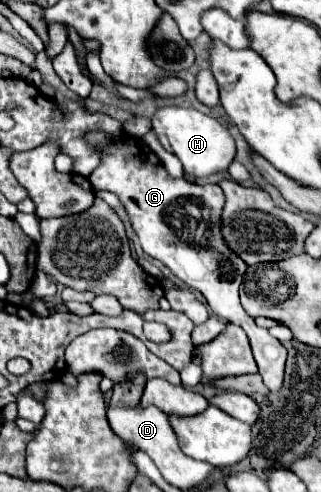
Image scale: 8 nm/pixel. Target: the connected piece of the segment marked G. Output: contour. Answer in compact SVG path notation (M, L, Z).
M90 133L88 141L102 153L102 163L88 177L92 187L96 191L104 189L116 193L130 215L142 249L150 257L162 261L184 285L200 291L220 319L240 325L246 331L264 385L270 391L280 391L284 383L286 349L266 329L258 327L240 305L238 289L248 265L222 237L224 191L220 185L196 185L188 179L172 179L164 171L160 159L136 137L126 135L120 145L110 143L102 133Z

